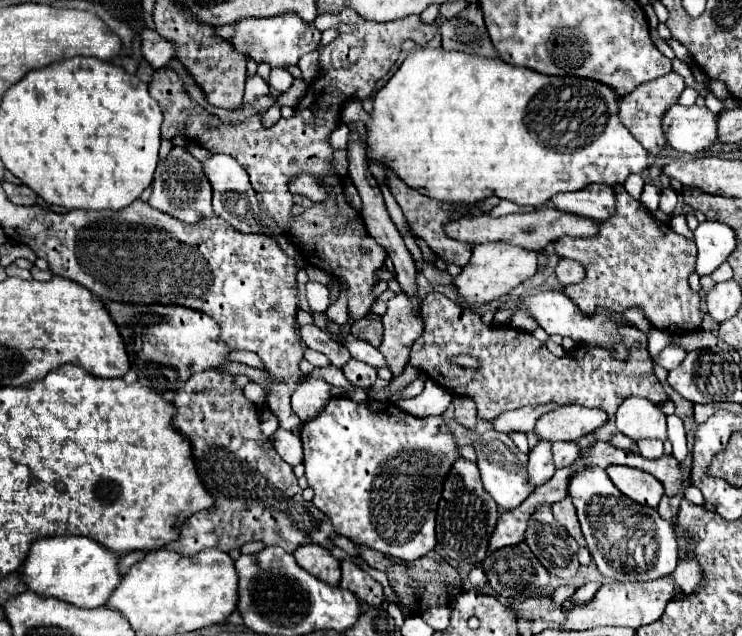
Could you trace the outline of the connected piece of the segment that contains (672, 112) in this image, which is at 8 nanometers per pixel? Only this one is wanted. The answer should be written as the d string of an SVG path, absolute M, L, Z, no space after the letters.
M675 104L663 116L663 132L671 148L695 154L719 140L717 120L719 114L711 112L707 106Z

